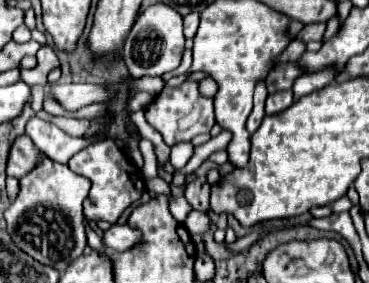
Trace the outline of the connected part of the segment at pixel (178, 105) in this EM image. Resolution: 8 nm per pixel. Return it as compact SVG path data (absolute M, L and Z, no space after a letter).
M182 82L176 88L166 86L154 98L154 102L146 108L146 120L148 120L150 126L154 126L162 134L162 138L164 138L164 142L168 146L192 140L198 134L210 132L210 128L214 126L212 98L202 98L198 94L198 82Z

